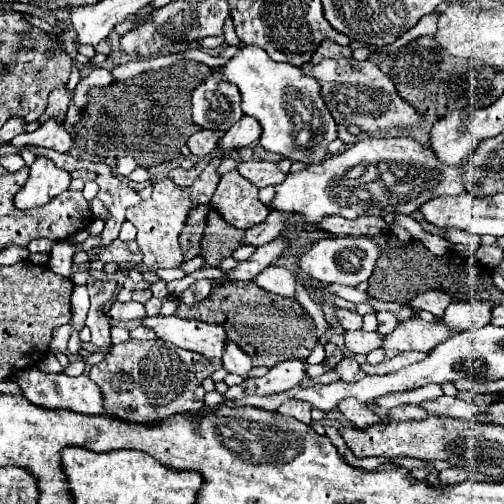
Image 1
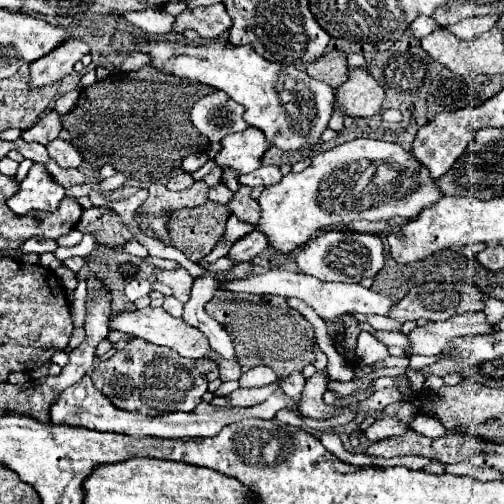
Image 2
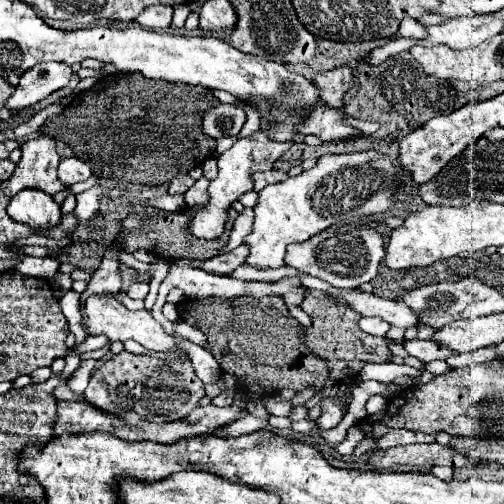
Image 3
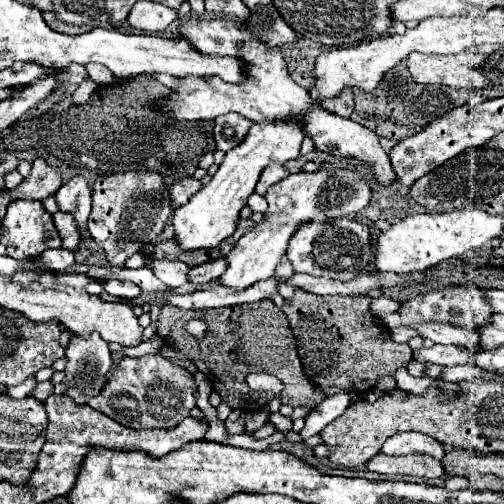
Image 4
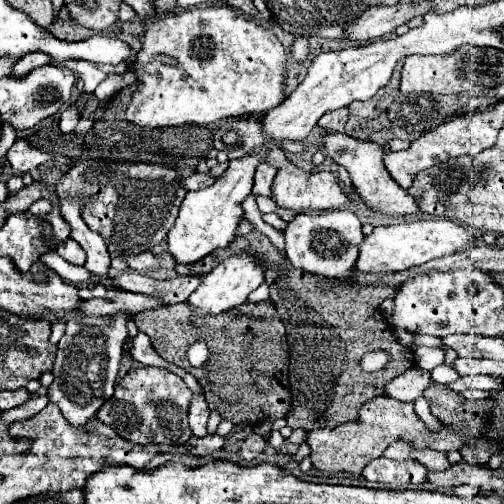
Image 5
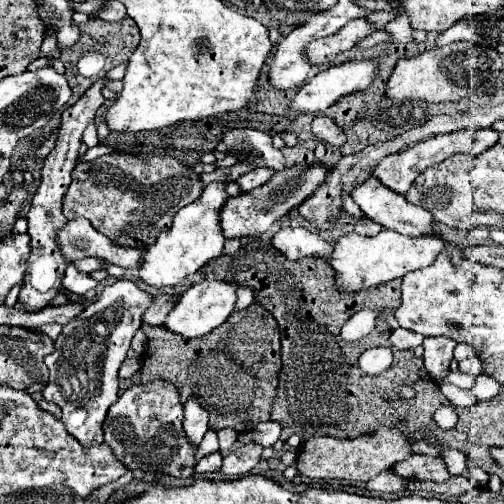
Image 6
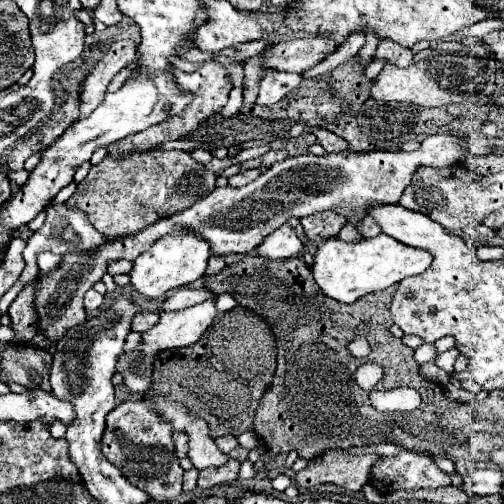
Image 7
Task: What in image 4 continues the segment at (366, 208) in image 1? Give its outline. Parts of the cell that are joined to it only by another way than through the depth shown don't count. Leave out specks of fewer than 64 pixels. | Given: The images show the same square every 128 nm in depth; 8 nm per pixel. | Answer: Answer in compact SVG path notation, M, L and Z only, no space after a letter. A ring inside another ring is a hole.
M320 168L316 172L290 174L286 180L272 184L264 198L268 200L268 210L264 212L262 222L256 224L256 228L252 228L250 232L246 232L226 256L228 268L224 276L220 276L220 282L224 286L242 290L274 276L276 266L286 254L288 240L302 224L350 218L352 214L362 212L370 204L372 190L364 172L352 168Z

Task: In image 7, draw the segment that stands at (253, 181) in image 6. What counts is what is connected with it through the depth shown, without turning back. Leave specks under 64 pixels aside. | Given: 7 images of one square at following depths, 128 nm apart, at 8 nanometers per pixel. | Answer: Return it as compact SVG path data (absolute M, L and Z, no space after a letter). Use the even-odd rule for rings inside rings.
M252 168L252 170L246 170L246 172L240 172L240 174L236 174L236 176L230 176L228 178L228 182L230 182L230 186L236 186L236 188L242 188L242 186L246 186L246 184L250 184L252 180L256 180L258 176L262 174L262 168Z

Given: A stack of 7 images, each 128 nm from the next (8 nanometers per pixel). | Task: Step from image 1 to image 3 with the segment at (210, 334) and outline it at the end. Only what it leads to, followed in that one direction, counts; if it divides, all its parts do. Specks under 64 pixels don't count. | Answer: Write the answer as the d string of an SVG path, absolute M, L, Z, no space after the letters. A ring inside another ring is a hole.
M92 296L86 300L86 316L88 318L84 318L82 324L88 334L104 334L110 340L120 340L120 342L132 338L150 352L174 352L174 354L188 356L188 352L178 346L178 338L174 334L168 334L164 326L152 316L150 310L128 310L124 304L120 304L114 298Z

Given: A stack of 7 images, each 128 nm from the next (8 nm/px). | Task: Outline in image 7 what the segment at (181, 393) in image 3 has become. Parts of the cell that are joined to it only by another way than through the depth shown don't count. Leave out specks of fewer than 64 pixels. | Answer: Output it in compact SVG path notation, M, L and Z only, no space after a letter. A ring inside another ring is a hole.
M142 398L136 402L126 400L120 406L116 406L106 418L102 452L140 490L144 490L156 500L172 500L182 492L184 470L180 468L174 440L172 440L174 428L164 418L160 418L158 412L152 410L154 408L152 404L154 402L150 398L148 400Z

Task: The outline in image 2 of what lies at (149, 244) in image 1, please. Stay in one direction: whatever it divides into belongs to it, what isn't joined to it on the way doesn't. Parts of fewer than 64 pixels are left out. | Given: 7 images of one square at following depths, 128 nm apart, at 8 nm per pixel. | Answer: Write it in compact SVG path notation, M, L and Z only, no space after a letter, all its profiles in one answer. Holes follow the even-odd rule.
M204 180L194 182L190 188L186 188L182 192L170 192L162 184L152 184L148 200L136 210L136 218L140 222L140 228L152 230L154 236L162 244L172 246L170 236L168 236L168 228L166 228L168 220L172 218L172 212L182 210L182 208L190 208L190 206L198 206L198 204L206 204L208 192L210 192L210 186L206 186ZM176 268L176 270L156 270L154 278L166 286L172 288L172 294L180 300L186 302L188 300L188 292L192 288L192 276L184 270L184 268Z

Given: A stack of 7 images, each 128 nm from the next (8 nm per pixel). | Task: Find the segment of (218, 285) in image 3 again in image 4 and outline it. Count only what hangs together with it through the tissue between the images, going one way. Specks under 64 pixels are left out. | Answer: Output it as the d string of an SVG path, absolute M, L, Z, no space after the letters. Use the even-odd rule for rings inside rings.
M152 260L154 274L168 286L168 288L180 288L188 284L188 272L190 266L184 262L168 262L168 260Z

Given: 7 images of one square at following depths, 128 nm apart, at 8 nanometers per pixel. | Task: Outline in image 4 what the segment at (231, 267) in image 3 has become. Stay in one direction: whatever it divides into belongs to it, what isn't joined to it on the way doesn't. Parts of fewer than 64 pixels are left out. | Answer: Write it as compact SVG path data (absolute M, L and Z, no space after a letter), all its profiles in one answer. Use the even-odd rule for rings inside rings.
M216 258L216 260L210 260L206 264L200 264L200 266L194 266L190 270L190 282L194 286L200 286L200 284L206 284L214 278L220 278L224 274L224 268L228 266L226 258Z

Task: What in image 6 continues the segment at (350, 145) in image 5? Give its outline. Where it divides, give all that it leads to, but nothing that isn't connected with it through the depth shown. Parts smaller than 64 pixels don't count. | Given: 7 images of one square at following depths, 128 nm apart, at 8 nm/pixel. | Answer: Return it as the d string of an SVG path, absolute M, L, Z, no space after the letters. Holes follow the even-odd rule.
M368 176L362 184L352 188L352 198L354 202L360 206L360 210L364 212L366 218L382 224L384 228L396 230L400 234L408 234L408 236L422 236L432 230L432 214L420 206L414 206L412 202L408 202L402 194L396 194L394 190L390 190L388 186L384 186L378 178Z

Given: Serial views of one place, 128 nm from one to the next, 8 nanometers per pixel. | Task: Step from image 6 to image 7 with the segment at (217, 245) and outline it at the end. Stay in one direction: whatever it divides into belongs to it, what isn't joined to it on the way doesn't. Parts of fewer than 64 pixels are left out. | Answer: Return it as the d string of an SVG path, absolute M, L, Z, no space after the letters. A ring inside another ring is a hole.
M176 228L168 236L156 240L146 252L142 252L136 258L134 268L130 272L130 282L132 282L136 292L156 300L172 288L180 288L180 286L186 286L186 284L202 278L206 272L210 256L212 256L212 250L210 250L208 240L204 240L194 230Z

